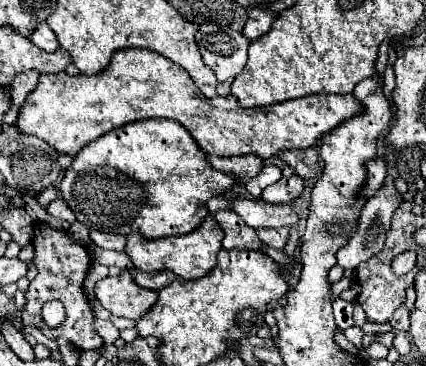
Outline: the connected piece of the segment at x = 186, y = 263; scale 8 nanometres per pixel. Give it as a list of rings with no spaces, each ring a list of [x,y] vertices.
[[[208,215],[202,221],[202,225],[198,229],[194,229],[192,233],[188,233],[188,235],[146,241],[140,235],[130,233],[128,235],[126,253],[130,255],[134,267],[144,271],[144,273],[154,273],[154,271],[170,269],[170,271],[174,271],[182,279],[200,279],[200,277],[208,275],[216,267],[218,253],[222,249],[222,239],[224,239],[222,233],[224,231],[220,229],[220,225],[216,225],[216,221],[212,221],[212,215]]]

